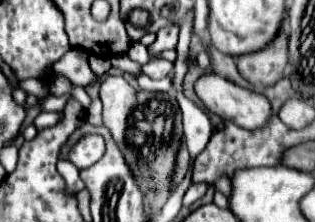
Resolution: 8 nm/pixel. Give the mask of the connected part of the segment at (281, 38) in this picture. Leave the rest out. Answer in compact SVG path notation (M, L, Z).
M285 21L269 45L259 51L239 55L237 69L249 83L263 83L273 85L277 79L283 77L283 71L289 63L289 33L285 31Z

